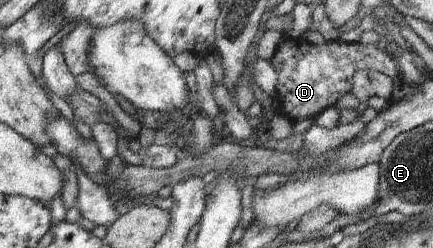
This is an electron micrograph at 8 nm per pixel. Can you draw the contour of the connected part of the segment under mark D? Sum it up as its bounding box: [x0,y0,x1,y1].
[269,38,398,123]

